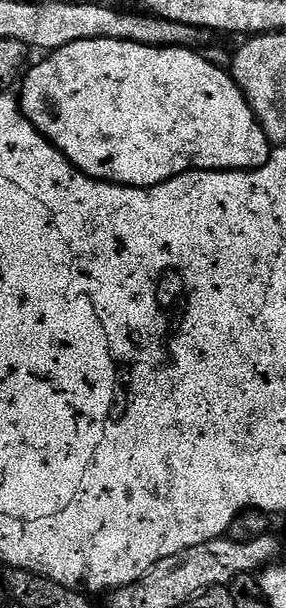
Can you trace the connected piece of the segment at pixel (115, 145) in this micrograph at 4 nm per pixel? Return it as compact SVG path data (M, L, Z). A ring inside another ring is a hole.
M80 40L76 44L68 44L64 48L47 53L43 57L46 59L39 66L29 67L21 83L23 86L20 105L27 120L60 150L77 170L83 170L88 177L101 182L114 182L117 186L135 186L145 190L147 186L167 182L176 176L187 174L190 170L258 170L270 158L270 139L233 77L227 71L225 74L216 63L201 58L196 51L197 49L185 46L145 46L124 40Z

